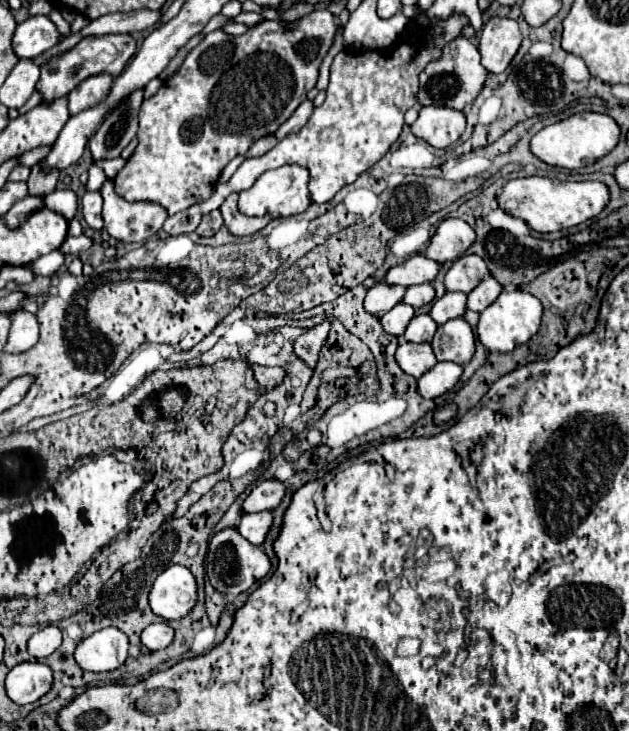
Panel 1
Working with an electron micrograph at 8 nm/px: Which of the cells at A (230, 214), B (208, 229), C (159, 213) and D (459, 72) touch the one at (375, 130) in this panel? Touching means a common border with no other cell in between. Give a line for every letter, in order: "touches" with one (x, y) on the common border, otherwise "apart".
A: touches (226, 197)
B: touches (203, 215)
C: touches (163, 223)
D: touches (428, 63)

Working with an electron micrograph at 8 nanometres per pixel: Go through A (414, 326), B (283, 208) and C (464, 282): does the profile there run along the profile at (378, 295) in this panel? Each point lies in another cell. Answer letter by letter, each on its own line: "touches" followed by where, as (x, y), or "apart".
A: apart
B: apart
C: apart

